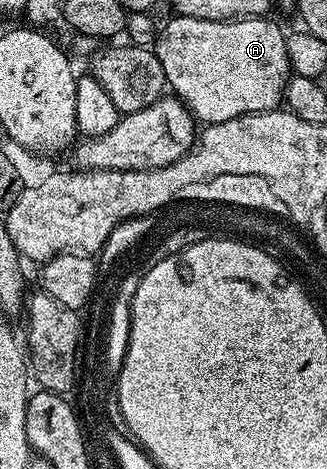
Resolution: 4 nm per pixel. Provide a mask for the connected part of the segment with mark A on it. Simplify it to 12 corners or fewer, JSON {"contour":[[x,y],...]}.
{"contour":[[176,16],[156,56],[200,124],[275,110],[290,67],[271,17]]}

